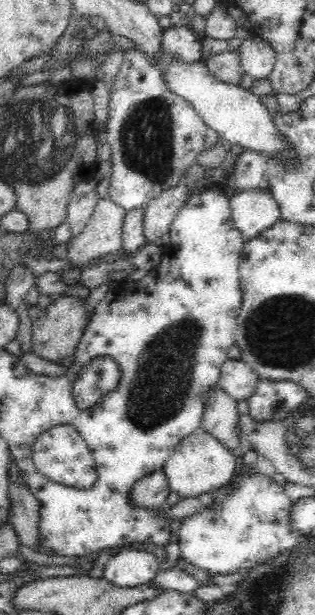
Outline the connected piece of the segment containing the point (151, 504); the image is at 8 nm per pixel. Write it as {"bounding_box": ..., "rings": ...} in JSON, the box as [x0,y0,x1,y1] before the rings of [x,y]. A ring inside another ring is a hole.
{"bounding_box":[128,469,170,511],"rings":[[[161,469],[141,477],[129,490],[128,500],[133,507],[155,511],[165,505],[170,489]]]}

